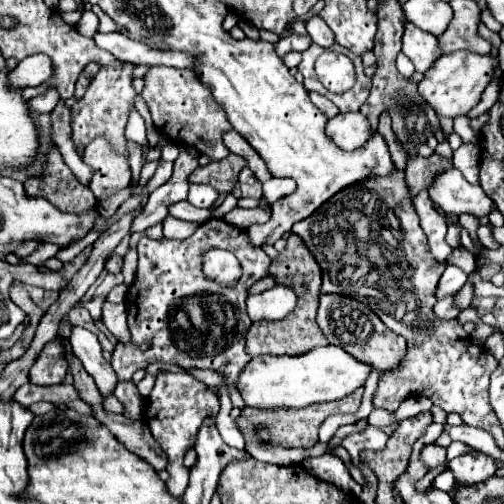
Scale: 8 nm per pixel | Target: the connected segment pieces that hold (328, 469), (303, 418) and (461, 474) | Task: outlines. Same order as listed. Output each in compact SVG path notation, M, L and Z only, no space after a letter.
M323 454L319 458L307 458L305 468L309 470L309 474L335 484L349 494L355 494L355 496L361 494L361 486L351 478L351 474L347 472L347 468L343 466L343 462L337 456Z
M363 388L355 390L349 396L349 404L313 404L313 406L305 406L305 408L285 408L285 410L253 410L253 408L245 408L241 412L241 416L249 418L255 426L257 424L265 424L271 434L273 434L273 442L271 444L281 444L285 448L311 448L317 444L317 434L319 434L319 426L323 424L323 420L331 414L345 414L345 412L357 412L359 404L361 404L361 396L363 396Z
M479 450L457 456L455 460L451 460L449 468L453 470L457 484L479 484L497 472L495 460Z

